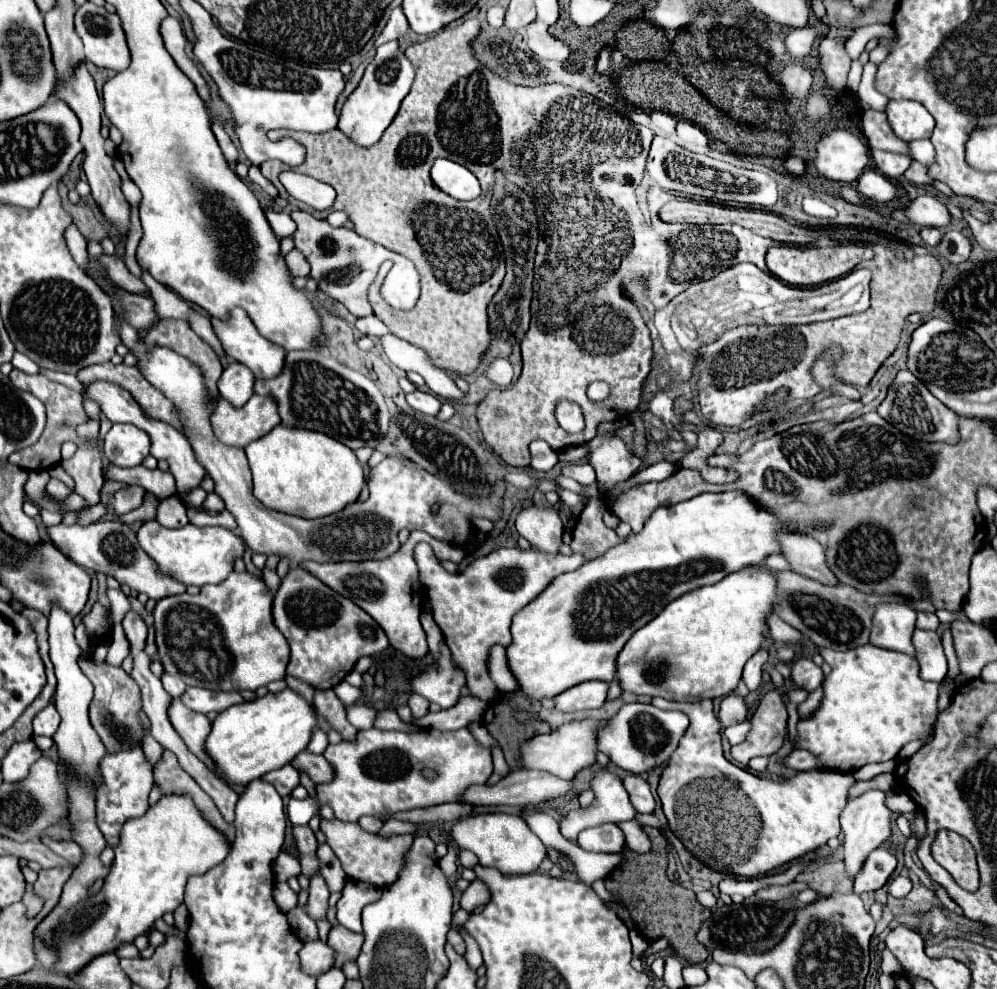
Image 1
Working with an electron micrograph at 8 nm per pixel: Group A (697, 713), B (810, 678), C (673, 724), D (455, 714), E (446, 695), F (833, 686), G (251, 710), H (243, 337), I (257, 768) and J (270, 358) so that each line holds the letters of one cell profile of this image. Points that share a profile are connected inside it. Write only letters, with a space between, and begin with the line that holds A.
A
B
C
D
E
F
G I
H J

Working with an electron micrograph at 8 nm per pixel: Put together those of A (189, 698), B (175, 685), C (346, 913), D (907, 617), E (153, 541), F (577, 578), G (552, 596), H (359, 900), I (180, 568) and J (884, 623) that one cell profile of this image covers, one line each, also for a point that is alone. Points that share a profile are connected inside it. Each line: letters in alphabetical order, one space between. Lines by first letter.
A
B
C H
D J
E I
F G

